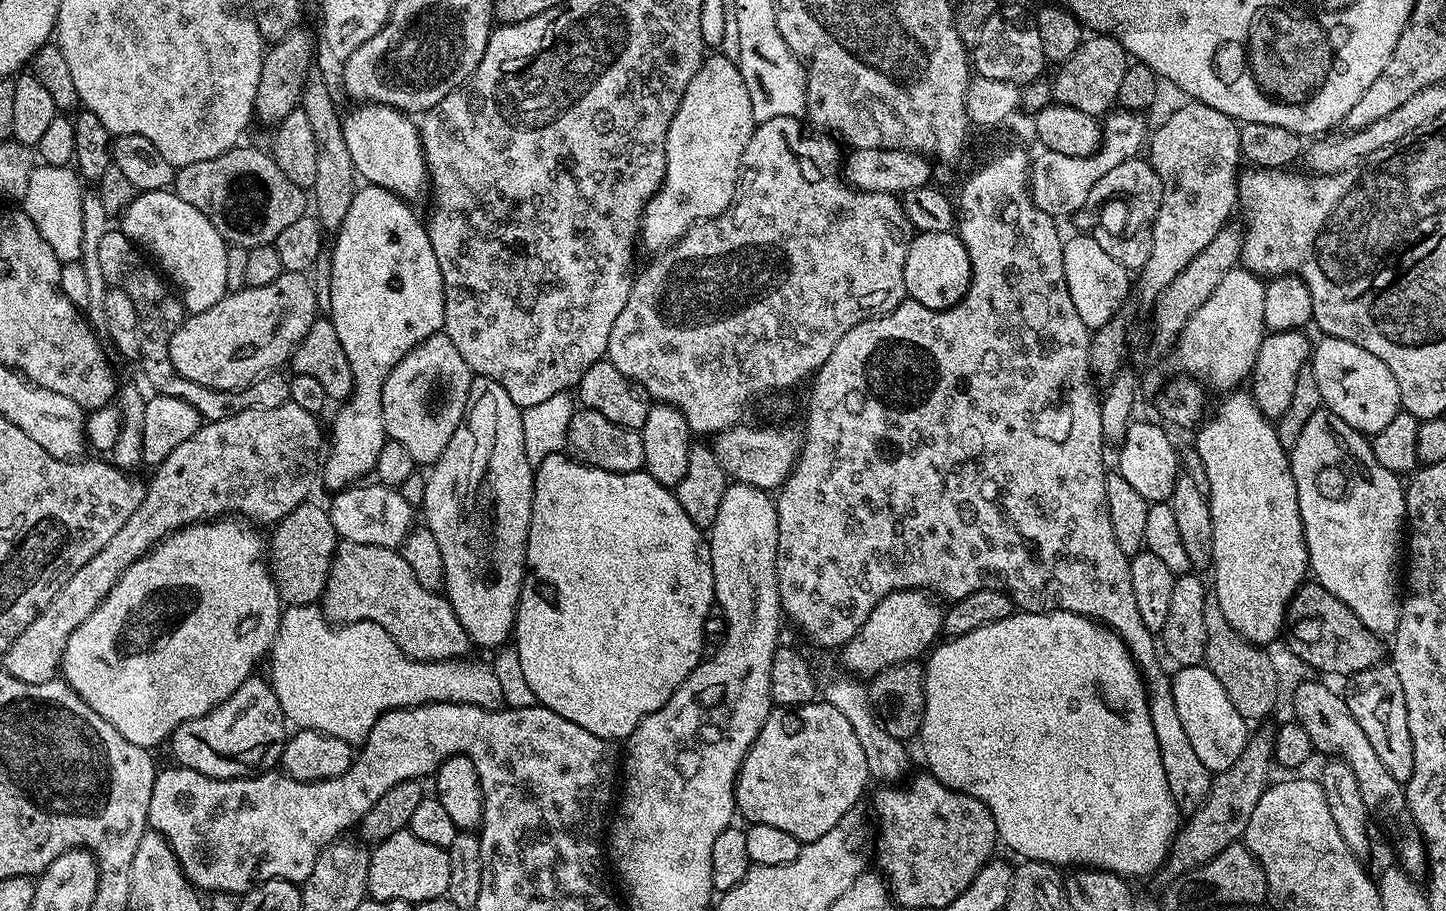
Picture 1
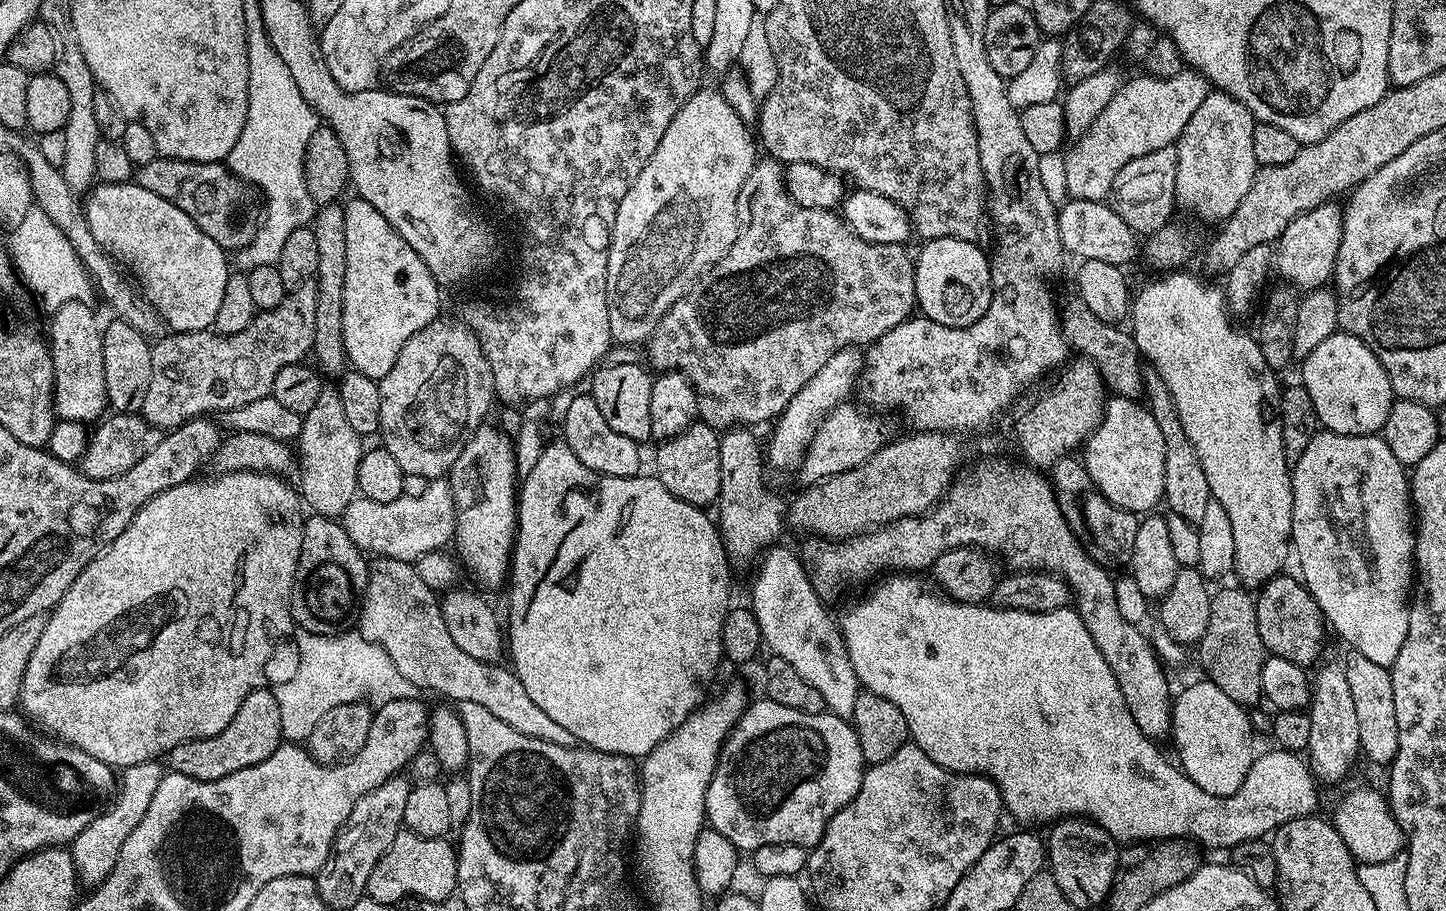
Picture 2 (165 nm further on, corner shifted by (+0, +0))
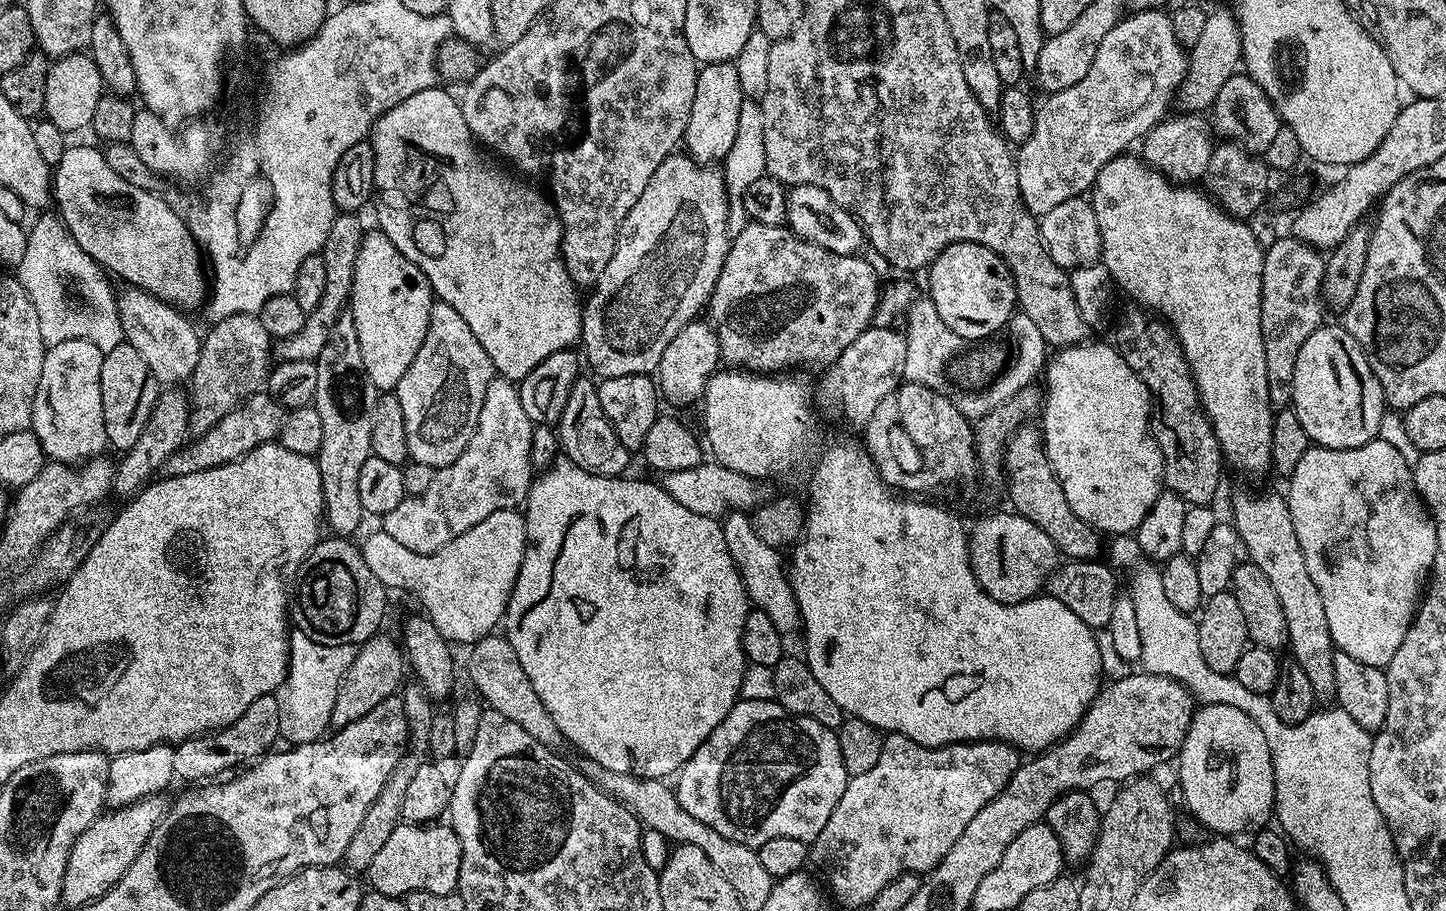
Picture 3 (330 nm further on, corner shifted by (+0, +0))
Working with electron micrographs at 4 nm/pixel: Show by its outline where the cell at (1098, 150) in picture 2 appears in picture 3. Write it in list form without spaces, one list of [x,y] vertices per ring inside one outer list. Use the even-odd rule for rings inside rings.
[[[1224,6],[1217,12],[1209,11],[1202,38],[1198,38],[1196,45],[1188,52],[1188,72],[1180,84],[1178,93],[1178,104],[1183,107],[1181,109],[1185,113],[1207,113],[1214,98],[1218,98],[1218,90],[1222,90],[1226,78],[1237,75],[1243,59],[1240,25],[1237,24],[1231,7]]]

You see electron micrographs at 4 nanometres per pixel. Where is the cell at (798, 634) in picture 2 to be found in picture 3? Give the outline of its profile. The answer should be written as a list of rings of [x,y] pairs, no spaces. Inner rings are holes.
[[[729,512],[723,517],[723,537],[726,538],[727,550],[739,570],[743,585],[748,591],[752,608],[761,608],[774,621],[774,626],[785,634],[801,627],[800,607],[796,604],[796,595],[789,582],[786,560],[783,553],[769,546],[754,533],[751,517],[744,512]]]

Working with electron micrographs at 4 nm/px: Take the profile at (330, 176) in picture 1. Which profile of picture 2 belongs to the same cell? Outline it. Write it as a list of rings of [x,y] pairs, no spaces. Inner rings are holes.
[[[339,203],[317,207],[310,226],[314,230],[314,239],[318,241],[318,270],[314,281],[318,294],[318,310],[314,314],[311,355],[316,356],[315,367],[325,377],[339,378],[350,368],[342,330],[342,294],[346,290],[346,222],[343,207]]]

